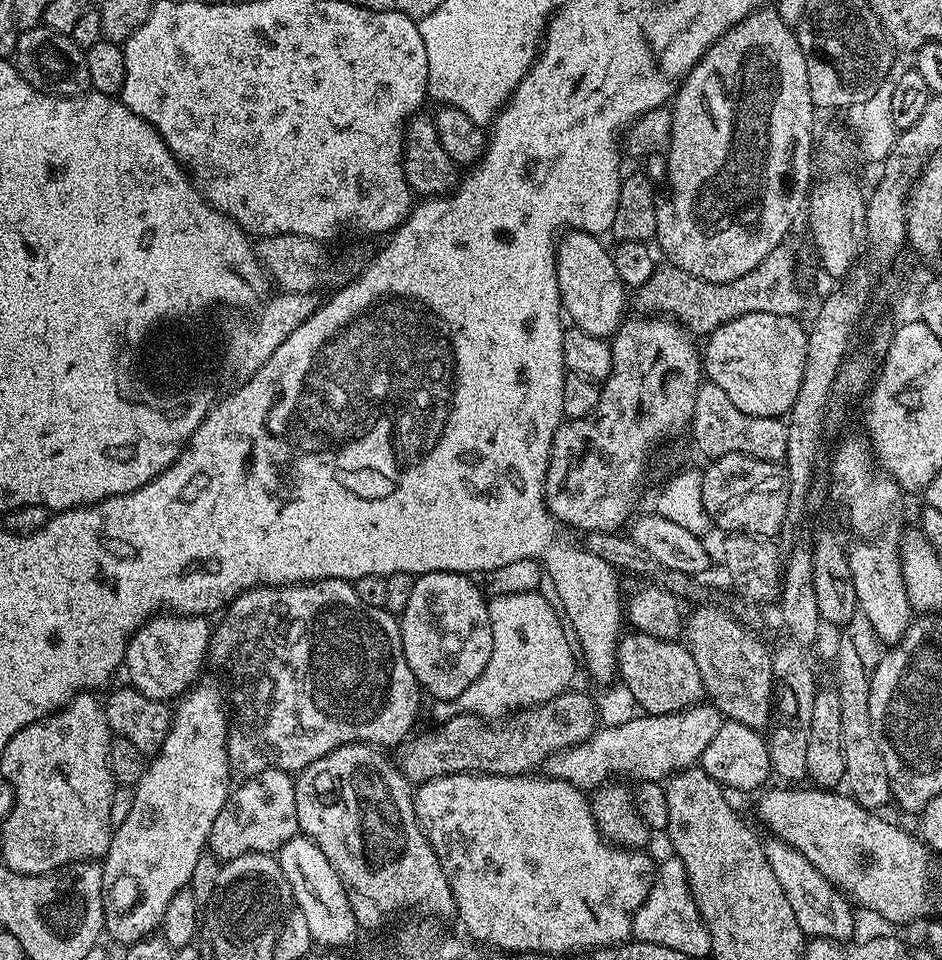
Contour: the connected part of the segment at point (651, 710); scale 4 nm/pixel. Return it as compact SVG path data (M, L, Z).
M633 631L632 636L621 635L616 645L616 670L623 685L639 704L639 711L650 716L684 712L695 708L705 699L702 674L690 654L690 650L674 640L650 638Z

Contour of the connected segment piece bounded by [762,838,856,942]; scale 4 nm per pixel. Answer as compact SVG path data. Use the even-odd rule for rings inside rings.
M768 838L768 841L763 841L762 847L766 862L770 870L774 870L774 878L778 880L778 886L782 888L782 894L794 914L794 922L798 924L805 937L847 941L848 935L856 928L856 920L852 917L853 905L809 860L802 858L802 854L798 854L788 844Z

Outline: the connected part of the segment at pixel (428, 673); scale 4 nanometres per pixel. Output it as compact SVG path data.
M428 572L425 576L418 576L414 591L410 593L410 602L406 602L406 610L398 617L406 662L421 689L427 695L429 692L433 701L457 700L462 690L466 690L466 686L470 686L482 670L486 670L486 662L490 662L490 654L494 650L488 600L472 580L475 579L463 572Z

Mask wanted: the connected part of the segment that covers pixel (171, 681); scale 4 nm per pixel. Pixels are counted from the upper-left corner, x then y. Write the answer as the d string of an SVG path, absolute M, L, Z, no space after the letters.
M157 614L148 620L130 638L124 655L123 671L128 671L127 683L138 689L146 698L165 702L179 701L191 690L192 685L201 679L204 664L208 660L208 646L212 642L213 625L202 616L178 616L175 614Z

